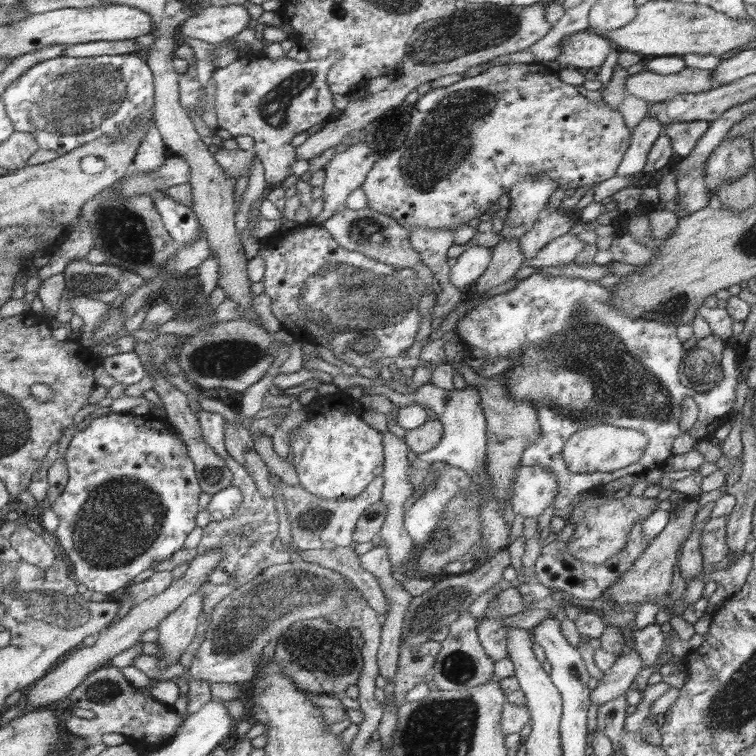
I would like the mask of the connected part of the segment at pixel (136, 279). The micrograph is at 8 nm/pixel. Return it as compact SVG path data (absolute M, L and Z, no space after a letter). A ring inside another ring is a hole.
M86 259L72 260L68 262L64 272L64 284L67 290L71 290L74 297L84 296L93 300L100 300L104 304L112 304L119 295L132 294L137 288L145 283L145 280L131 270L112 266L110 264L101 263L93 264Z

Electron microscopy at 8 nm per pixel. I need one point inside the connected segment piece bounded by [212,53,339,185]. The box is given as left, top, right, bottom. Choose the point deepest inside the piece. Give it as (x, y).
(271, 100)

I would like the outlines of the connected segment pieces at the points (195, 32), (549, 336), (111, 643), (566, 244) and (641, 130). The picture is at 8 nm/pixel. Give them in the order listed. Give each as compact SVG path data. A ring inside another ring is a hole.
M242 4L210 5L200 14L182 22L180 32L184 35L184 39L194 38L222 48L224 41L232 40L254 23Z
M542 272L523 279L504 294L482 299L476 308L469 310L459 319L455 331L464 341L465 350L482 349L488 353L489 358L512 357L517 354L520 356L520 347L524 348L518 363L506 370L505 385L515 399L531 402L539 414L541 436L535 442L531 442L525 450L522 465L542 465L557 476L558 495L553 501L556 510L562 510L575 503L582 492L590 492L594 486L600 486L601 483L616 480L627 474L655 474L662 468L666 459L673 455L672 443L682 434L680 406L685 398L695 400L699 408L698 418L695 424L685 431L686 434L696 441L712 438L722 424L722 416L728 416L734 406L738 384L736 362L740 362L740 358L746 358L744 346L732 346L727 343L721 358L722 370L725 373L722 382L705 393L692 390L692 387L684 386L679 381L680 365L686 350L675 324L632 318L614 309L612 291L601 287L598 281L553 277ZM597 424L611 424L643 432L649 441L642 458L612 473L581 475L570 472L562 456L566 441L578 430Z
M210 550L204 556L197 556L190 564L189 568L184 573L184 577L173 580L172 585L163 590L160 594L139 602L132 606L129 613L122 619L118 620L114 626L105 629L97 634L97 643L94 646L80 646L73 650L71 654L54 669L47 673L47 676L42 677L38 682L31 686L25 700L21 700L25 710L34 710L40 707L54 704L58 700L64 700L77 686L80 686L90 673L96 672L99 668L110 663L114 656L122 654L132 646L141 641L141 636L148 630L156 629L169 614L172 614L190 595L195 592L206 582L209 581L210 573L214 571L214 567L218 566L224 559L224 554L220 554L220 550Z
M563 234L549 242L532 260L529 266L544 268L544 266L562 266L574 262L587 244L578 235Z
M645 116L631 133L631 144L616 176L638 176L646 165L654 141L663 134L664 127L651 116Z

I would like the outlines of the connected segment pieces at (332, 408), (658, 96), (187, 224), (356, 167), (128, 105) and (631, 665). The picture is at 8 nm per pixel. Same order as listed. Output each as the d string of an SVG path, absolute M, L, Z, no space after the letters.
M340 389L334 395L319 395L305 406L308 416L305 421L291 431L292 464L295 466L300 486L306 492L328 500L352 500L360 496L367 486L383 473L383 435L378 434L362 417L348 412L348 398Z
M684 68L679 74L664 74L664 76L662 74L656 74L656 72L642 70L638 74L628 76L626 78L626 84L624 84L626 94L640 98L648 104L664 102L678 94L700 94L700 92L714 90L714 88L720 87L716 87L716 83L712 79L712 71L692 68Z
M157 190L151 196L165 229L179 245L192 244L199 238L201 226L190 206L178 204L164 190Z
M365 142L353 145L337 152L325 167L324 205L313 224L320 225L327 218L344 210L349 194L361 188L368 174L374 169L375 163L379 161L378 154Z
M104 55L91 58L60 56L40 62L6 87L1 100L16 131L35 135L39 148L58 152L59 156L79 146L109 136L122 140L135 126L137 118L147 122L134 172L156 172L170 156L163 134L154 118L155 78L147 62L130 55Z
M627 648L624 654L616 659L614 665L604 672L605 676L596 688L591 690L591 704L600 706L625 694L643 667L638 651Z

